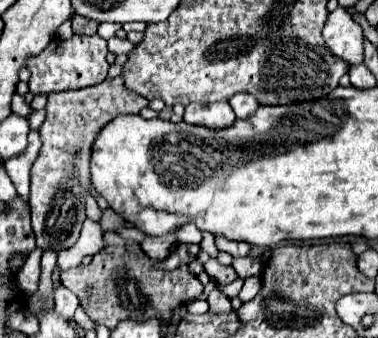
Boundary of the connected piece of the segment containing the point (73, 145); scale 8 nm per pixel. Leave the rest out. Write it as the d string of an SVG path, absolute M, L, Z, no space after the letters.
M122 77L104 79L98 85L78 89L78 91L60 91L48 95L46 105L46 121L40 127L42 137L42 149L32 165L32 191L30 191L30 213L32 213L32 231L36 235L36 245L42 249L54 249L62 251L74 245L80 237L82 223L86 219L84 207L86 207L86 195L90 191L90 155L92 155L92 143L100 129L110 123L118 115L134 113L138 115L148 105L148 99L136 95L134 91L128 91L124 87Z

